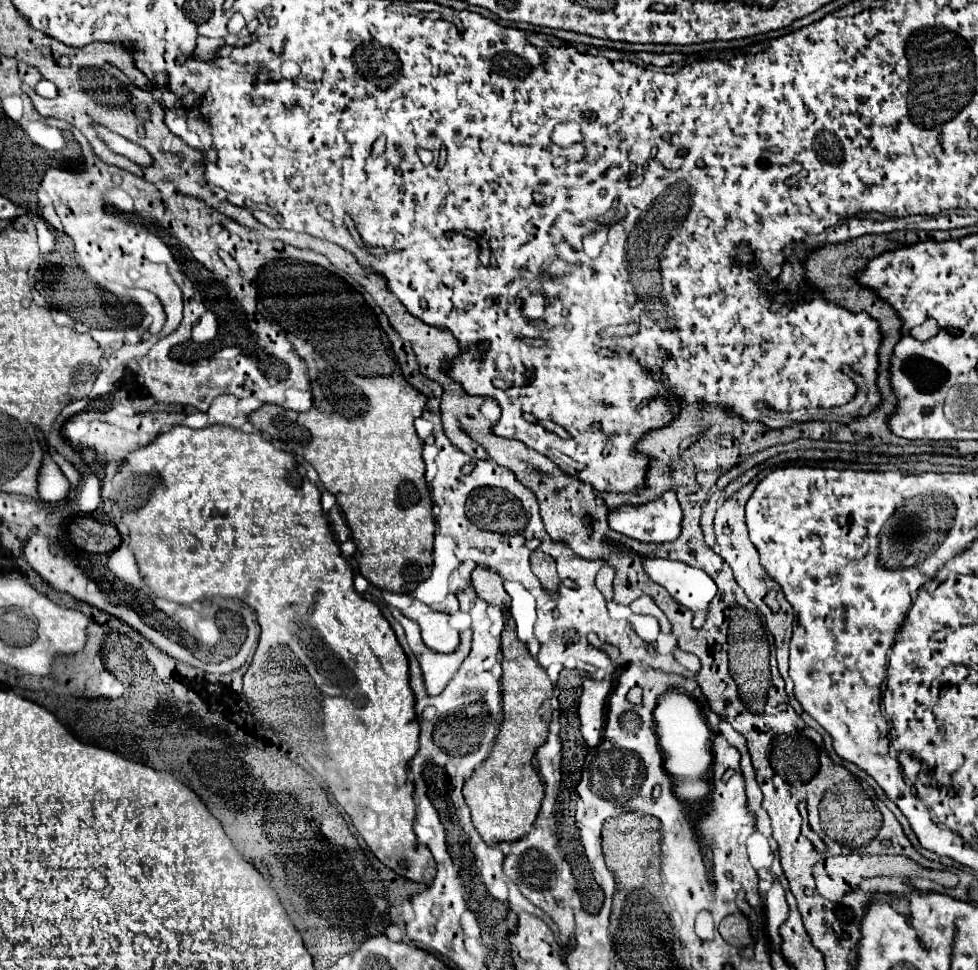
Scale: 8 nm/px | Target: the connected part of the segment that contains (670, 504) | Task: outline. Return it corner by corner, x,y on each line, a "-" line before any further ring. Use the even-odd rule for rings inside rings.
674,492
642,506
622,506
610,516
610,528
638,542
674,542
682,532
682,510

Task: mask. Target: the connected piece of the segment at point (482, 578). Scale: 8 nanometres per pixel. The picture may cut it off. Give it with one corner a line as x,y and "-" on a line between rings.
476,566
472,572
472,586
474,586
476,594
480,598
484,598
488,604
504,606
504,608
510,606
510,596
502,588
502,580
496,572
482,568
482,566

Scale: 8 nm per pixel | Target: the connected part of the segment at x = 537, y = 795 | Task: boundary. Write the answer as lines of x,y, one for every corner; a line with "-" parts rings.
506,620
506,628
500,636
502,642
502,728
494,740
490,758
474,770
464,784
464,798
472,812
474,828
486,844
514,842
530,832
532,822
540,810
544,798
544,784
534,772
532,758
540,744
548,736
548,722
552,716
552,684
544,668
532,658
526,644
516,636
512,620

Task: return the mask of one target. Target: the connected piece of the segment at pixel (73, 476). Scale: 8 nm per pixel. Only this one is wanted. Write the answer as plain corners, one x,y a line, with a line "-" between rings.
60,458
60,462
58,462
58,464
60,464
62,474
70,480
70,484
74,484
74,486
76,486
76,484
78,484
78,480
80,480
80,474
74,470
74,466
72,466
70,462
66,462
64,458

